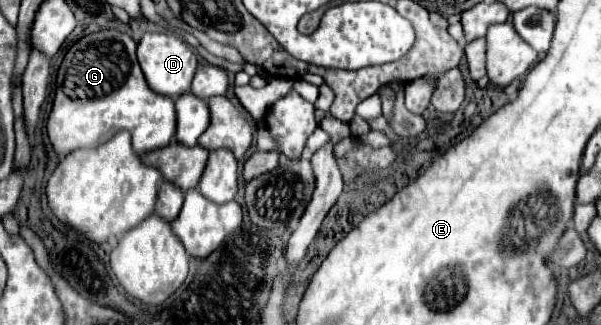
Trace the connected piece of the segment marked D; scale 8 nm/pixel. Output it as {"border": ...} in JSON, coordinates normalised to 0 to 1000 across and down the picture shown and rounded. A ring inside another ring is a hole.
{"border":[[[241,102],[228,138],[228,182],[238,212],[241,249],[255,280],[281,292],[285,305],[295,305],[298,292],[311,286],[318,274],[318,249],[321,249],[321,231],[328,212],[328,169],[295,108],[288,108],[288,102]]]}

